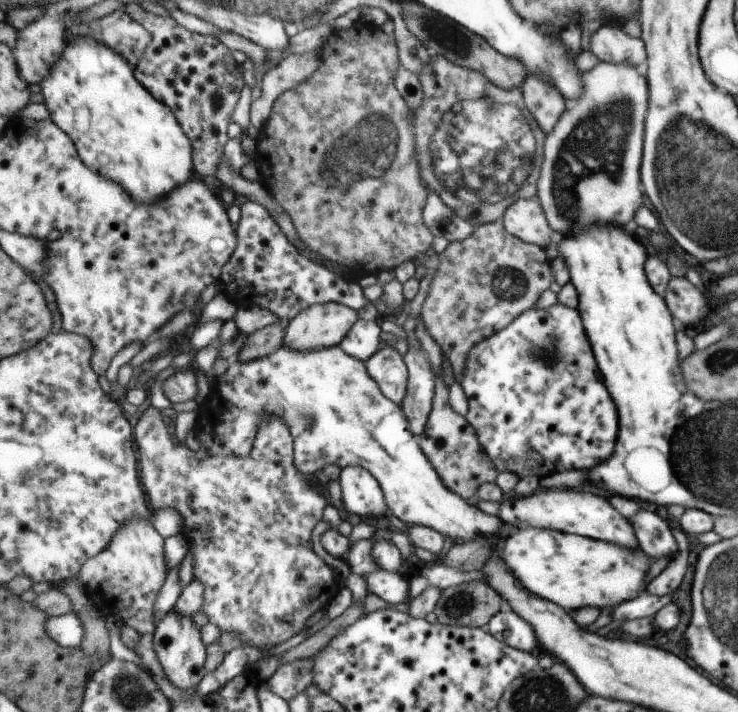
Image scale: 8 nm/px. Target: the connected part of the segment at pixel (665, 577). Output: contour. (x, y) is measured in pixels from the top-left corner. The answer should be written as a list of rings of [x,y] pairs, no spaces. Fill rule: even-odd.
[[[664,510],[659,511],[661,516],[669,522],[670,532],[673,534],[673,539],[678,547],[678,554],[673,561],[665,566],[665,569],[651,582],[646,584],[646,592],[651,594],[670,594],[678,588],[685,572],[687,572],[687,555],[688,543],[685,534],[677,528],[677,524],[671,521],[665,514]]]

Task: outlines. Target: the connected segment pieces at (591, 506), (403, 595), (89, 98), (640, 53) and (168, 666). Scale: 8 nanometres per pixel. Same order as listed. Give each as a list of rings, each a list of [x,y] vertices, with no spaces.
[[[539,489],[531,496],[523,498],[507,498],[499,506],[499,520],[512,525],[515,530],[524,530],[530,527],[550,529],[553,531],[572,533],[592,540],[602,541],[627,551],[637,551],[641,548],[638,544],[637,534],[633,524],[621,515],[612,504],[599,494],[591,494],[591,490]]]
[[[380,569],[365,575],[365,581],[368,593],[377,596],[385,604],[395,606],[395,604],[406,603],[410,600],[407,575]]]
[[[76,37],[67,41],[63,58],[53,66],[51,76],[40,85],[50,119],[69,134],[80,158],[106,179],[119,183],[132,199],[154,203],[170,189],[193,176],[192,146],[180,128],[175,114],[157,101],[135,78],[133,68],[115,49],[92,37]]]
[[[602,24],[590,38],[589,51],[599,62],[633,66],[643,74],[646,72],[646,53],[640,38],[631,38],[620,26]]]
[[[172,610],[155,624],[155,632],[152,636],[152,650],[161,666],[165,679],[178,690],[187,691],[197,687],[201,678],[206,675],[203,670],[205,660],[205,648],[199,640],[199,630],[193,626],[190,618],[179,618]]]

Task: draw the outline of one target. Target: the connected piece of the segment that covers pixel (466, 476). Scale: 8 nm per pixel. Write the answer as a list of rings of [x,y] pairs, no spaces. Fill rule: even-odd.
[[[438,379],[431,414],[425,424],[424,433],[419,438],[420,448],[427,460],[431,462],[440,484],[466,500],[476,494],[486,483],[493,483],[498,474],[492,466],[492,461],[482,452],[475,429],[449,408],[447,387],[449,386],[443,386]]]

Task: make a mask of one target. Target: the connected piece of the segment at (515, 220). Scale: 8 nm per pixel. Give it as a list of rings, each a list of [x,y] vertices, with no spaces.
[[[516,199],[501,218],[504,229],[525,243],[544,248],[550,242],[551,229],[535,200]]]

